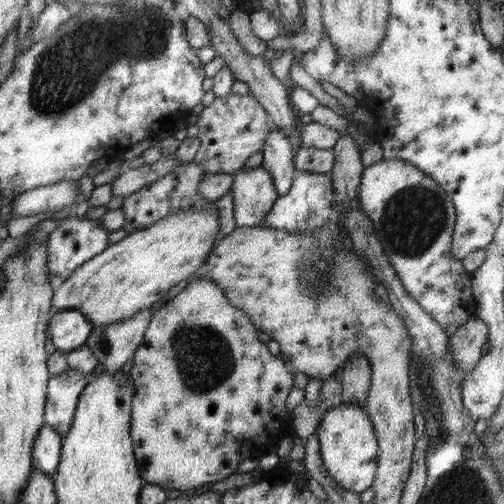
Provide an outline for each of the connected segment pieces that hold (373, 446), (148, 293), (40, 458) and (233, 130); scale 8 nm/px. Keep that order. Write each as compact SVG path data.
M342 404L326 411L318 425L316 436L324 468L337 486L358 494L372 487L379 466L379 445L375 427L364 407Z
M217 206L202 209L190 209L187 212L172 214L145 230L129 233L117 244L109 246L102 254L83 264L65 283L55 290L52 304L56 312L62 310L76 310L88 316L94 326L102 326L129 319L134 314L150 308L154 302L160 300L160 292L168 294L176 282L186 282L186 278L194 275L209 258L210 250L217 246L216 239L221 230L219 210Z
M47 424L40 428L39 436L36 436L35 444L32 444L35 470L40 470L50 476L56 472L61 458L62 439L62 435Z
M230 93L222 98L222 101L213 101L206 105L200 113L196 126L199 126L198 137L200 137L200 148L193 158L193 162L200 164L210 174L233 174L244 168L246 159L254 152L262 151L264 139L272 129L269 114L254 96Z

